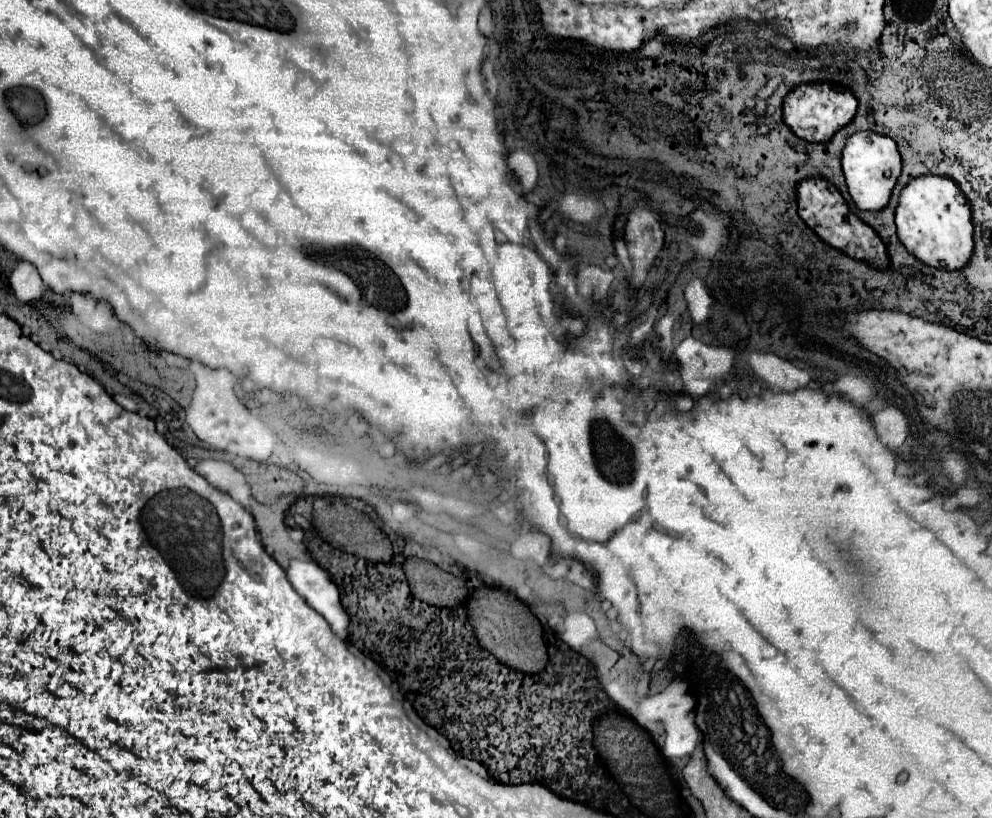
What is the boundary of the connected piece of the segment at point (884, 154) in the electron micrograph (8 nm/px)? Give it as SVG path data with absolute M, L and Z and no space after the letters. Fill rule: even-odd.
M856 132L854 136L848 138L848 144L842 152L842 168L844 168L848 192L856 202L856 206L860 210L876 212L882 210L890 200L890 194L902 172L902 156L892 138L874 132Z

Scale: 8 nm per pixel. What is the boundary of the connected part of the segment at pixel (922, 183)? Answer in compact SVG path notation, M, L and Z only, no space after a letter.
M920 176L914 178L900 194L896 208L898 238L904 248L928 266L940 270L960 270L970 262L974 252L974 226L970 220L970 202L950 178Z

